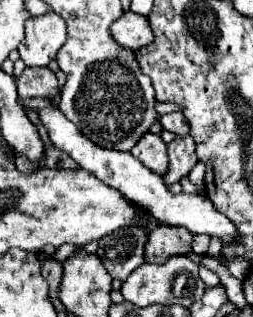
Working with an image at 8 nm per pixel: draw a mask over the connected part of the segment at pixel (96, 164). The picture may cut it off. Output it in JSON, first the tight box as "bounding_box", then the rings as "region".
{"bounding_box":[17,98,237,242],"region":[[[17,98],[17,102],[23,110],[37,112],[37,116],[39,116],[41,124],[45,126],[49,140],[53,142],[55,148],[67,152],[81,168],[95,174],[99,180],[103,180],[111,188],[121,190],[123,196],[127,196],[127,200],[131,200],[133,204],[147,208],[147,212],[151,212],[151,216],[157,222],[169,224],[169,226],[183,226],[193,234],[215,234],[223,242],[231,242],[237,236],[237,230],[231,224],[231,220],[225,220],[225,216],[215,210],[215,206],[211,204],[211,200],[207,196],[183,194],[183,192],[171,194],[165,188],[163,178],[159,174],[151,172],[147,166],[143,166],[131,152],[117,152],[117,150],[109,150],[109,148],[93,144],[49,98]]]}

